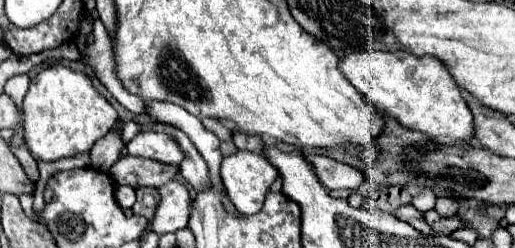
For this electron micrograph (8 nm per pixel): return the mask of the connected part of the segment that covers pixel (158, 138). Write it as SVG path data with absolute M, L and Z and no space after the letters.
M139 132L127 144L127 150L131 156L151 158L171 166L177 166L183 160L181 148L177 148L177 142L171 136L165 136L163 132Z

